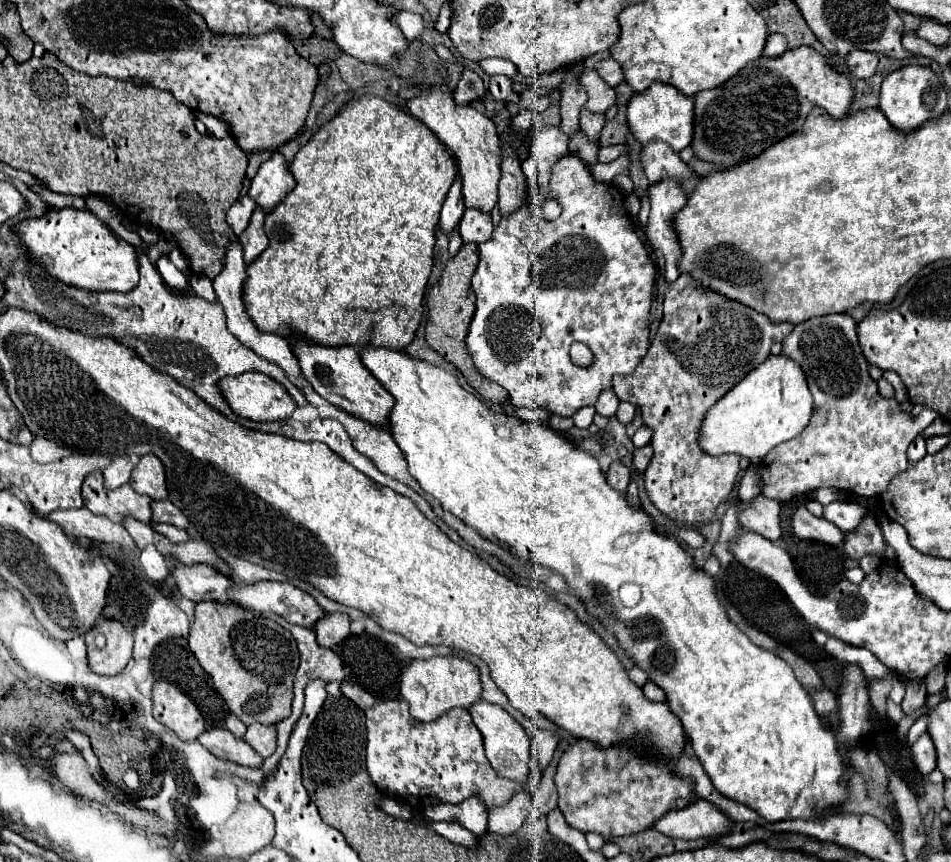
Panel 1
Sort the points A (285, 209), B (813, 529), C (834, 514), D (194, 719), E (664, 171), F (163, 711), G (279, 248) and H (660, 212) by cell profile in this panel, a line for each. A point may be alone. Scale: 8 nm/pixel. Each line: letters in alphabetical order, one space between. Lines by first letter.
A G
B
C
D F
E
H

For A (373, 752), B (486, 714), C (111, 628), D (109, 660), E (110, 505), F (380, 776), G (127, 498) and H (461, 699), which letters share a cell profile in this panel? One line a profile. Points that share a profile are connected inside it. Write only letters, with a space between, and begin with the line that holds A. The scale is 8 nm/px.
A F
B
C D
E G
H

